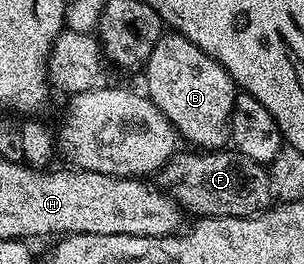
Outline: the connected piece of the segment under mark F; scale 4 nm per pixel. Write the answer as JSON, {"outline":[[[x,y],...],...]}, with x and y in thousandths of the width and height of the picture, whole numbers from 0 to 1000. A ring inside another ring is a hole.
{"outline":[[[592,568],[516,655],[520,708],[586,765],[605,807],[684,818],[845,818],[898,773],[891,655],[868,625],[770,568]]]}

